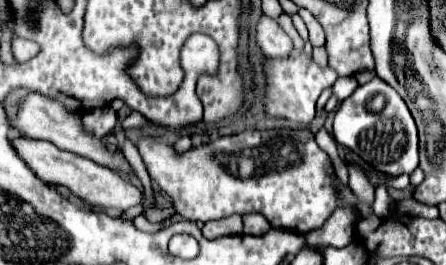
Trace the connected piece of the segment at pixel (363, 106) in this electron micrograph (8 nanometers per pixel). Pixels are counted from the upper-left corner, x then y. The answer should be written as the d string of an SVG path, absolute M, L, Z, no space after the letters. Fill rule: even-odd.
M377 76L341 102L335 112L333 138L389 176L411 174L419 166L419 140L413 116L403 98Z

